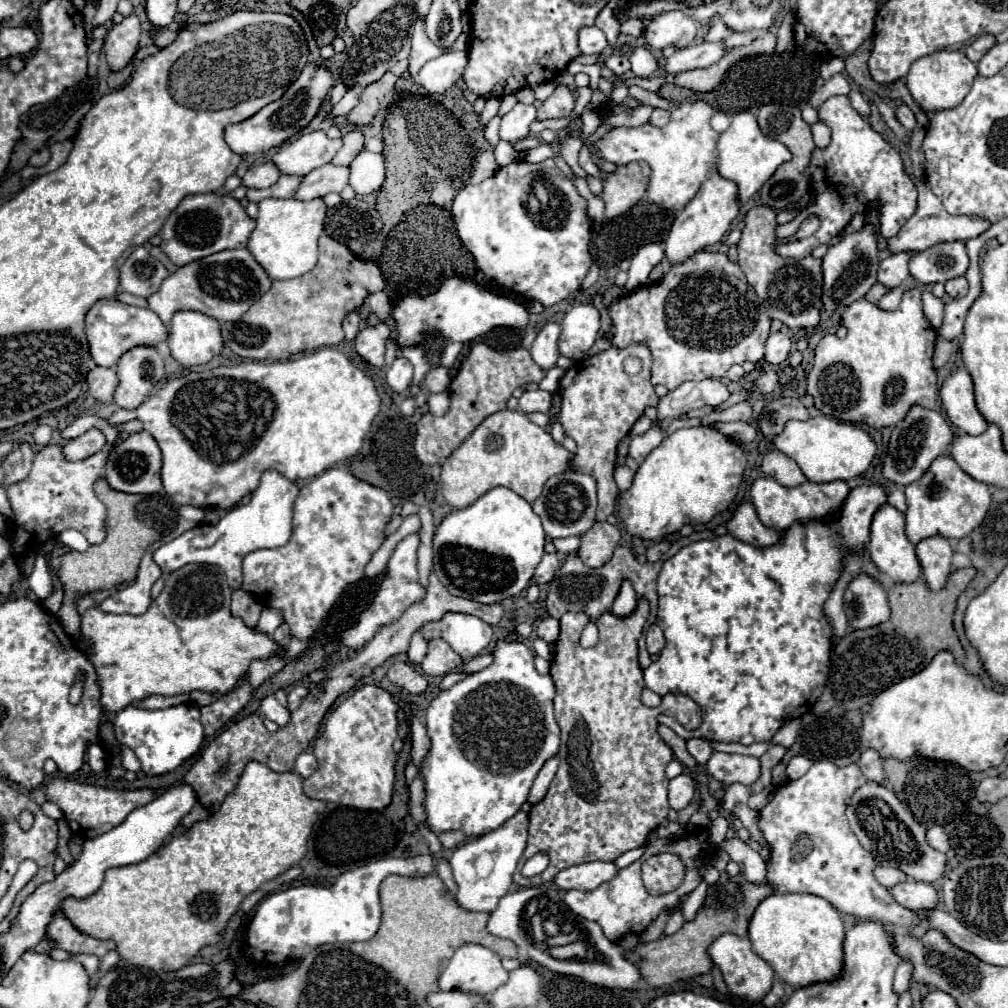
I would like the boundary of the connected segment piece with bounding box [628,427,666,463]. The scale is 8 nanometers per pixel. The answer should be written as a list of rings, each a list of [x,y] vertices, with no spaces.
[[[652,427],[644,435],[634,435],[632,443],[630,443],[628,455],[634,457],[638,463],[642,463],[646,459],[646,455],[662,443],[664,437],[666,437],[666,433],[662,429],[658,429],[658,427]]]

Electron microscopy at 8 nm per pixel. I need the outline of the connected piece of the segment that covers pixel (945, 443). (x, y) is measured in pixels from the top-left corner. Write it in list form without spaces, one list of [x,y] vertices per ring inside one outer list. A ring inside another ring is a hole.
[[[912,407],[912,411],[908,413],[908,417],[904,421],[900,421],[894,429],[892,429],[892,437],[888,443],[888,453],[886,459],[882,463],[882,475],[884,479],[896,483],[896,485],[910,485],[912,481],[920,479],[928,467],[932,465],[932,461],[946,453],[950,443],[952,443],[954,435],[952,429],[948,425],[948,421],[944,419],[944,415],[936,409],[924,409],[924,407]]]

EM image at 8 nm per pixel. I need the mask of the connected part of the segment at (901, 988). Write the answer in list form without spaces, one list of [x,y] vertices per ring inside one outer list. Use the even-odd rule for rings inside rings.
[[[900,963],[898,969],[896,969],[896,975],[894,975],[894,991],[896,995],[902,995],[904,991],[908,991],[908,985],[910,985],[910,979],[912,979],[912,965],[910,963]]]

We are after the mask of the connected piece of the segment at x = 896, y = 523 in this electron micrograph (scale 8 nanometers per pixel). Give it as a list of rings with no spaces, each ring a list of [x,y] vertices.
[[[886,503],[876,511],[876,515],[872,519],[872,525],[870,525],[868,553],[870,553],[872,561],[874,561],[874,565],[880,569],[880,573],[888,575],[896,583],[912,583],[922,573],[920,563],[916,559],[916,549],[904,535],[904,525],[906,525],[904,515],[898,509],[886,505]]]

